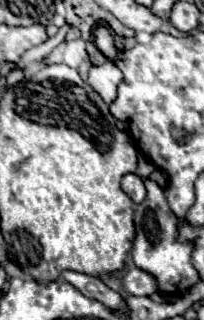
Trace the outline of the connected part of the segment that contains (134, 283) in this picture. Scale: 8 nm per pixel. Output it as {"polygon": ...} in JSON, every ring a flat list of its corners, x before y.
{"polygon":[[130,268,124,274,122,286,124,286,124,290,128,294,134,294,134,296,150,296,150,294,158,292,156,290,156,280,150,274,146,274,146,272,138,270,138,268]]}

